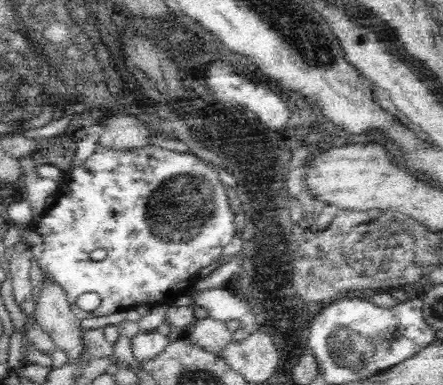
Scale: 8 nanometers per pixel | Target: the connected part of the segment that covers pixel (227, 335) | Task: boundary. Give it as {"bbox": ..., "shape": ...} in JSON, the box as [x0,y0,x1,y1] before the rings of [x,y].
{"bbox":[187,317,232,352],"shape":[[[205,317],[205,319],[197,319],[192,324],[188,329],[190,337],[187,338],[190,343],[211,352],[223,347],[225,343],[229,343],[232,333],[225,322]]]}

